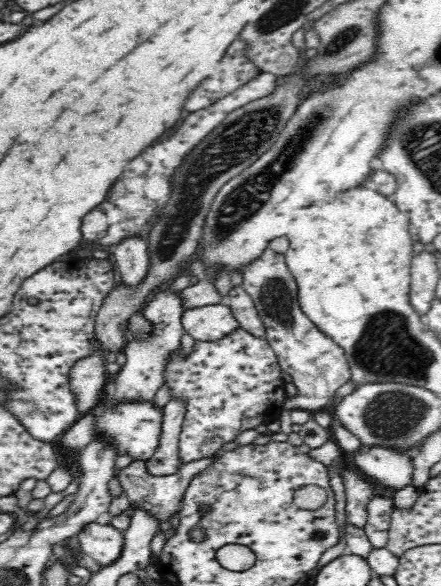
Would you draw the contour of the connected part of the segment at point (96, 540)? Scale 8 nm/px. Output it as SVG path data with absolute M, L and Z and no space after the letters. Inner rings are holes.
M88 523L78 535L82 553L91 557L101 569L114 566L122 556L125 537L108 524Z

